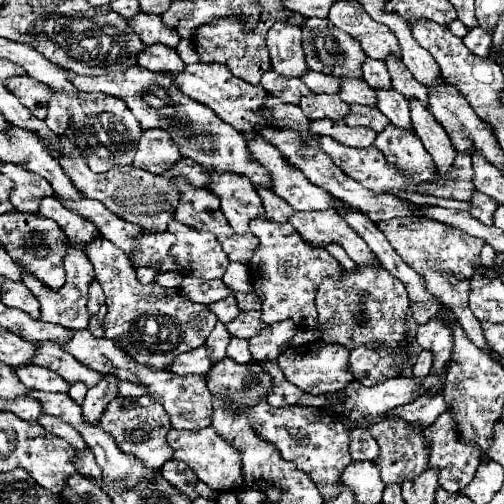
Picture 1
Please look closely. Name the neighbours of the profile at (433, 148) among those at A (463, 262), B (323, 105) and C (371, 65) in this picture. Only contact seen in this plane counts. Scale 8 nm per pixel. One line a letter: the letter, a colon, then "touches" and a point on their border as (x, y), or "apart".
A: apart
B: apart
C: apart

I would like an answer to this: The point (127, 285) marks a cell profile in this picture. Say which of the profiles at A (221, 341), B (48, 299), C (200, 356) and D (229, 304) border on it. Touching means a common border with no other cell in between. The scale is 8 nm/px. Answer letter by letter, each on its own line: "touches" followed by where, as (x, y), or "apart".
A: touches (210, 332)
B: touches (89, 260)
C: touches (184, 352)
D: touches (212, 312)

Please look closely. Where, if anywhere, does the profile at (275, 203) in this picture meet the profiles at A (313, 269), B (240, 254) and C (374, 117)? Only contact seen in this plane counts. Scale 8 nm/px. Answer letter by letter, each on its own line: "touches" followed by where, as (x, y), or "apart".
A: touches (274, 220)
B: apart
C: apart

